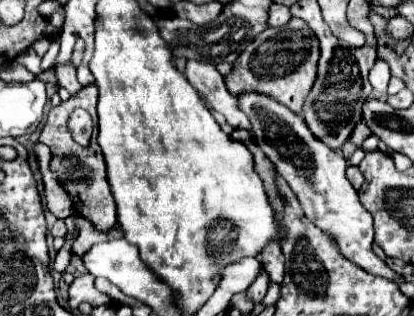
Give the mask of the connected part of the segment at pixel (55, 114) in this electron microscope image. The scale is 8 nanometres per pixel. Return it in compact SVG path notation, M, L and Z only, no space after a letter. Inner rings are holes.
M90 84L90 86L82 88L78 94L70 96L66 102L60 102L58 106L54 106L48 112L46 126L40 132L40 142L44 142L50 148L50 152L52 152L50 170L54 172L54 176L58 178L58 182L66 190L66 194L72 198L76 214L90 220L96 226L98 232L108 232L116 226L116 202L114 202L114 196L110 194L110 186L108 186L108 180L106 180L104 156L98 148L98 144L94 142L96 136L98 136L96 102L98 102L98 88L94 84ZM76 108L88 110L90 116L94 118L94 134L92 134L92 144L90 146L80 146L78 142L74 142L74 138L68 130L68 118L70 118L72 110L76 110Z

